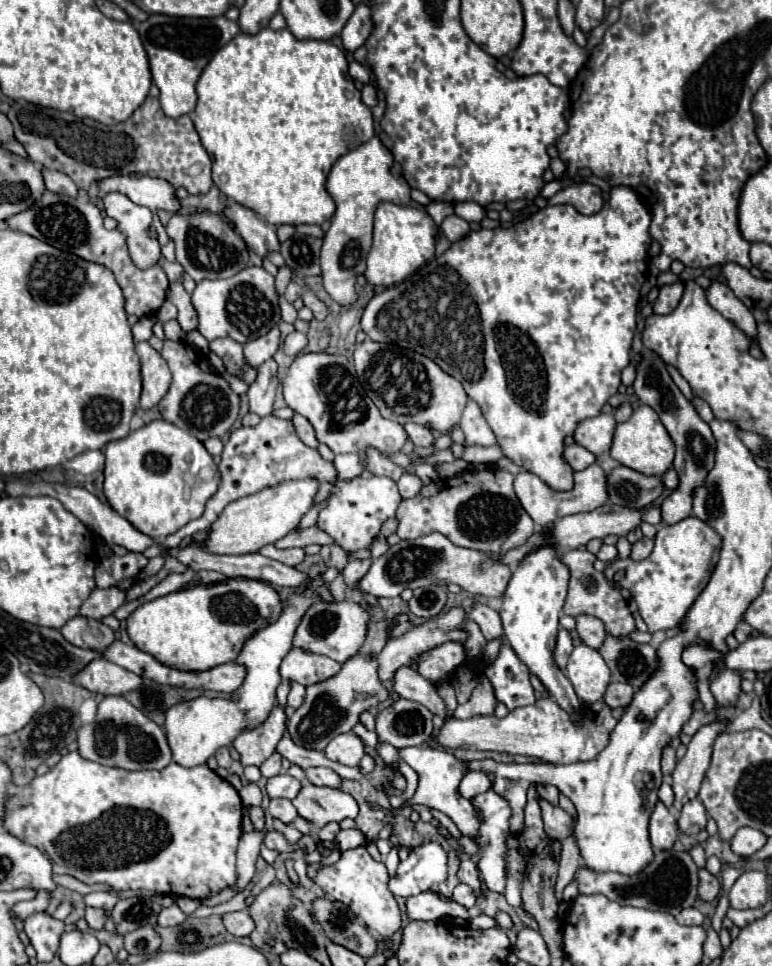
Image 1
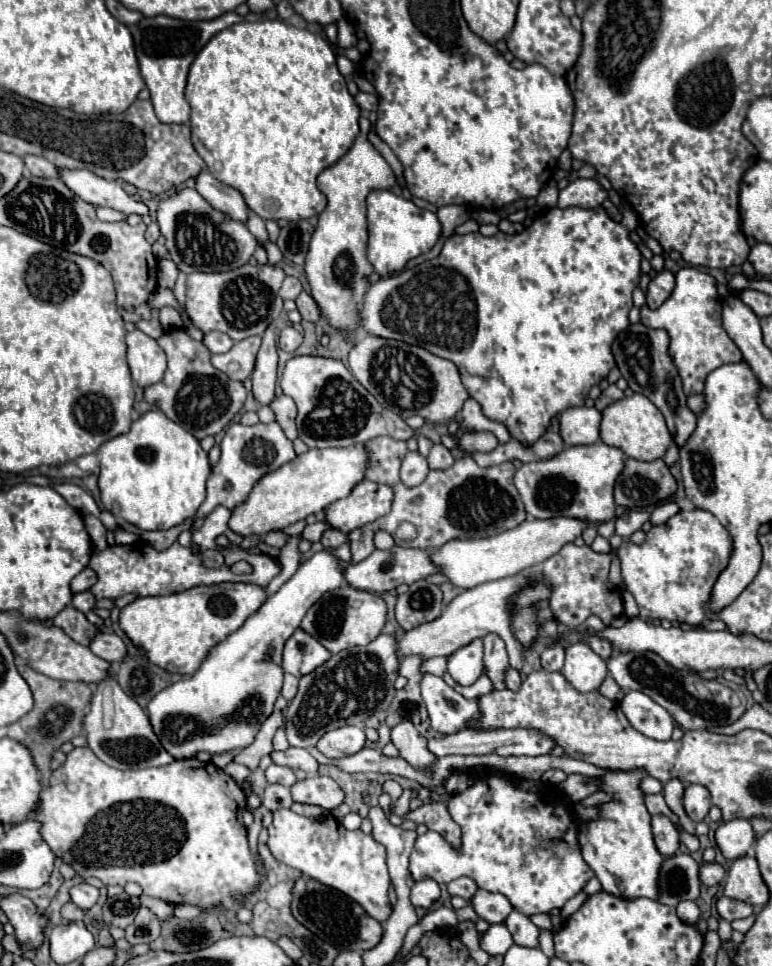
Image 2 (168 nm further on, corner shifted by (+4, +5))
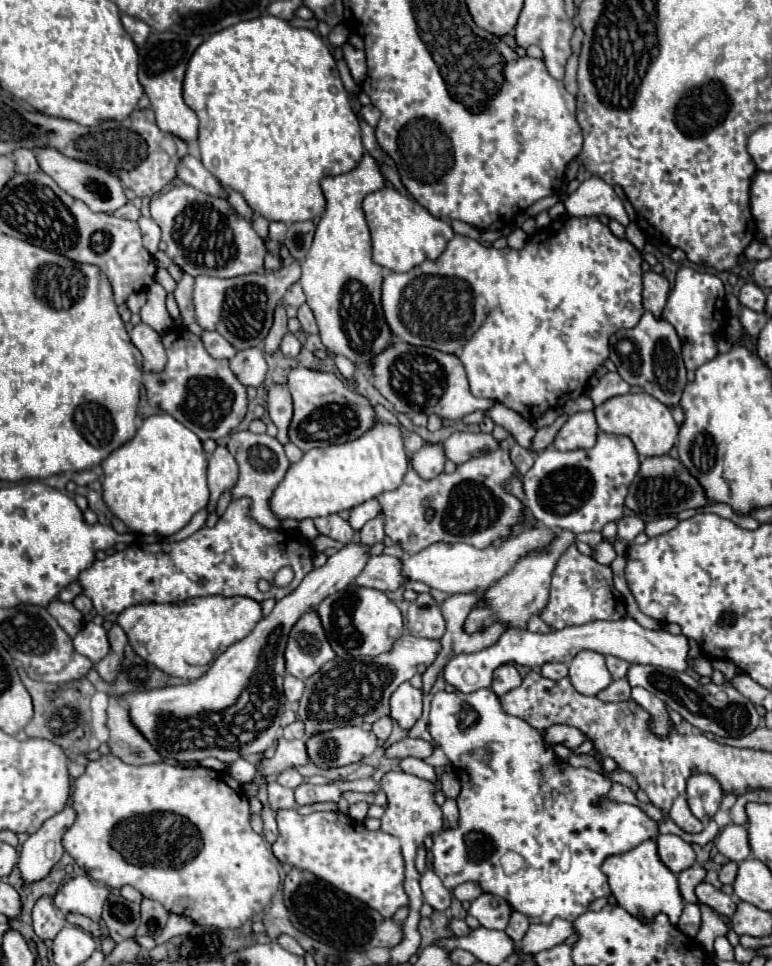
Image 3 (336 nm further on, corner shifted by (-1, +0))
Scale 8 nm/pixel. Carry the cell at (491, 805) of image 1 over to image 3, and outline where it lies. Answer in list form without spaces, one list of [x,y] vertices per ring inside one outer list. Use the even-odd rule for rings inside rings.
[[[489,688],[471,694],[437,692],[431,700],[429,732],[435,744],[441,746],[451,760],[461,780],[461,792],[457,796],[459,824],[457,828],[441,832],[431,848],[435,858],[431,868],[449,890],[471,880],[477,882],[483,892],[507,900],[511,908],[525,914],[533,924],[551,924],[553,918],[573,922],[593,900],[611,896],[607,876],[601,870],[605,858],[629,852],[641,842],[659,836],[659,824],[649,818],[645,810],[609,800],[611,780],[607,774],[583,766],[575,768],[569,762],[559,760],[555,750],[543,742],[539,730],[525,720],[503,712],[499,696]],[[509,850],[515,850],[525,858],[523,868],[511,876],[503,872],[499,862]]]

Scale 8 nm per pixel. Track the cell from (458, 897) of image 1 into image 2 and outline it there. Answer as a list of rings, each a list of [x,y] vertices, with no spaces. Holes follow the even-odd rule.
[[[458,877],[458,879],[448,883],[448,893],[464,897],[464,899],[470,899],[476,893],[476,889],[478,887],[476,887],[476,883],[470,877]]]

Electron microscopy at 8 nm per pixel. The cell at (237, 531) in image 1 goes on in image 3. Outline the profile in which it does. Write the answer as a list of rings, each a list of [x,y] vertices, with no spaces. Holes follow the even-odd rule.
[[[377,420],[373,428],[369,428],[363,436],[359,436],[351,442],[331,444],[325,448],[313,448],[313,450],[305,452],[297,464],[289,466],[283,482],[277,486],[275,496],[271,498],[271,510],[275,512],[277,518],[295,518],[295,520],[317,518],[317,516],[351,510],[371,498],[377,498],[379,494],[383,494],[387,490],[399,488],[407,474],[407,468],[409,468],[409,454],[403,444],[401,428],[393,426],[389,422]]]

